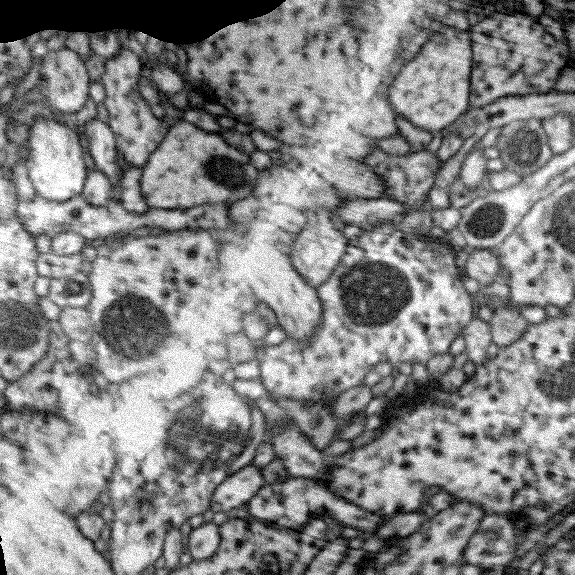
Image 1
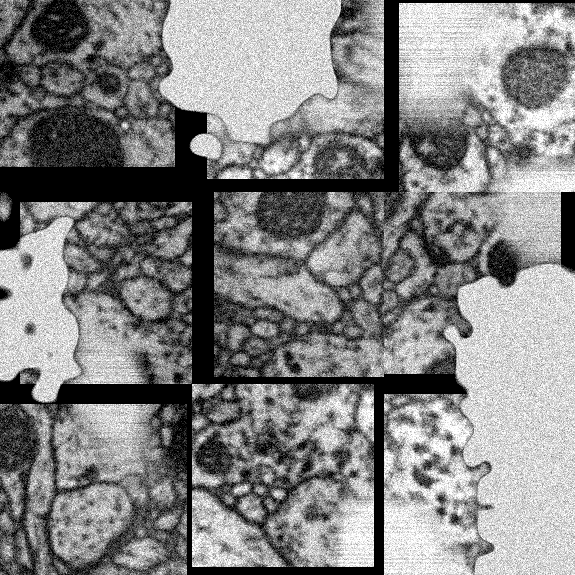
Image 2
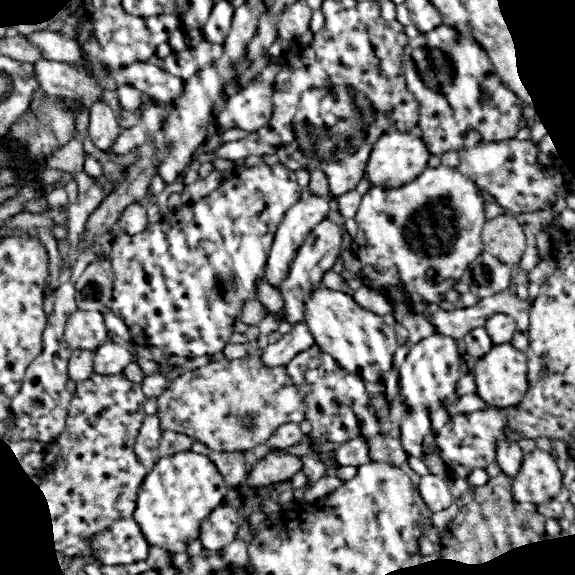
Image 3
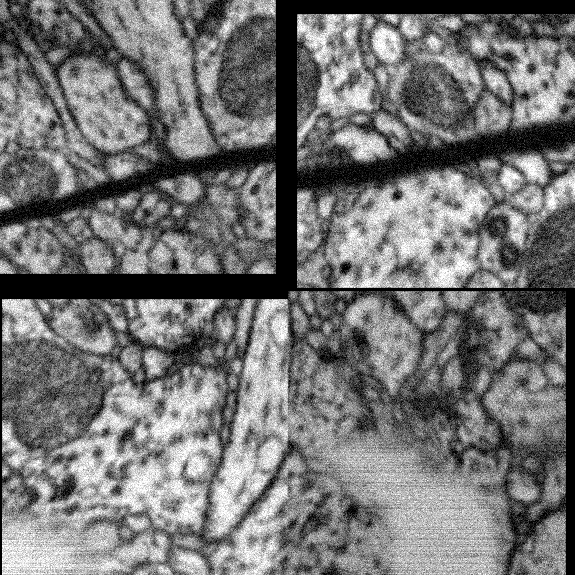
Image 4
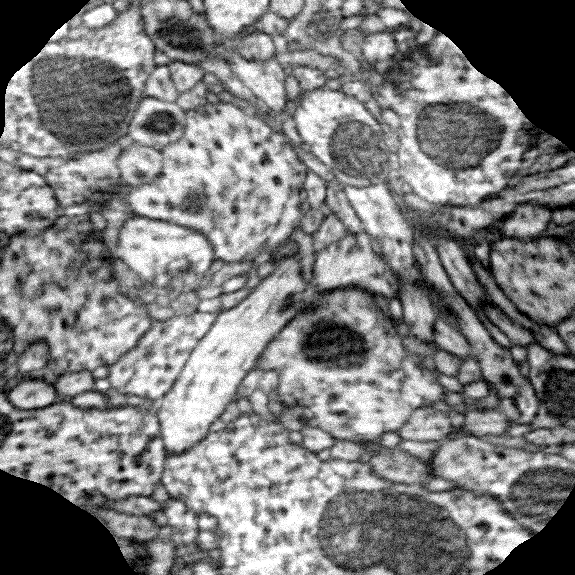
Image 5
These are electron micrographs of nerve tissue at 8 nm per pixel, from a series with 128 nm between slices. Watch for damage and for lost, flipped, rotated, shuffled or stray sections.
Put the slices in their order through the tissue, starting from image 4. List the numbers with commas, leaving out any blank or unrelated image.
4, 5, 2, 1, 3

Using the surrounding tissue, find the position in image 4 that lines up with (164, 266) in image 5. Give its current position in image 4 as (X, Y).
(372, 354)

